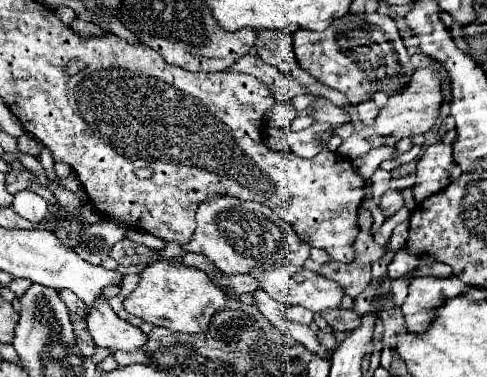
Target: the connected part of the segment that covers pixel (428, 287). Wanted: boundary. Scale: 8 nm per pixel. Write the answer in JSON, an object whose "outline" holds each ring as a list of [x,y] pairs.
{"outline":[[[415,277],[409,283],[409,295],[403,303],[403,315],[409,329],[415,329],[415,333],[421,333],[427,329],[427,317],[431,317],[431,309],[443,301],[443,297],[453,297],[465,291],[465,283],[457,277]]]}

